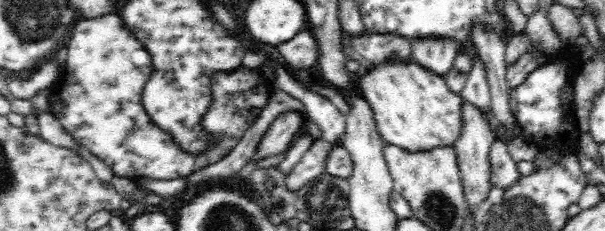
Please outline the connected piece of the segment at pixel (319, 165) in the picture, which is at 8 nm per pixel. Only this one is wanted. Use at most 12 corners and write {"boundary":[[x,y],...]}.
{"boundary":[[315,138],[287,175],[291,190],[325,174],[335,143]]}

